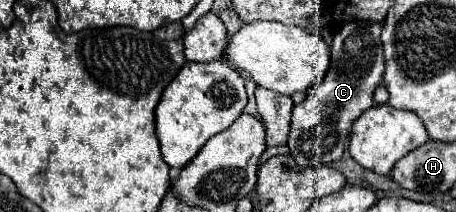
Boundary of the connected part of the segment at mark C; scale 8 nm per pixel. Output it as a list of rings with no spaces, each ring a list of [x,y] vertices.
[[[347,23],[333,35],[329,73],[307,91],[307,97],[293,107],[291,129],[287,145],[291,157],[303,165],[323,165],[337,161],[343,155],[351,123],[369,107],[373,107],[373,91],[383,81],[383,53],[381,53],[381,25],[383,23]]]

